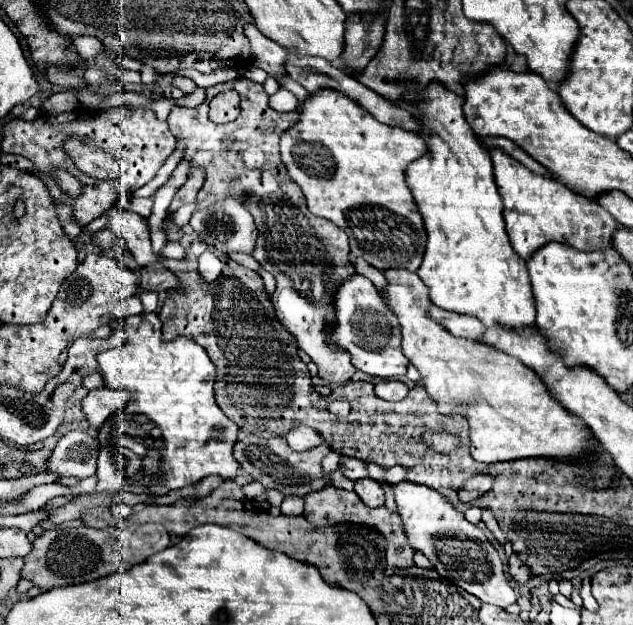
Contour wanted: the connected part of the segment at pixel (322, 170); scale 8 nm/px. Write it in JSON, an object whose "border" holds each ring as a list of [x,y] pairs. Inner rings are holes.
{"border":[[[322,87],[310,93],[298,107],[298,123],[280,135],[280,155],[288,175],[302,187],[308,209],[336,223],[350,239],[350,253],[376,269],[418,271],[420,247],[426,247],[426,231],[414,197],[404,181],[406,165],[426,151],[426,143],[412,131],[376,121],[366,109],[342,91]]]}

